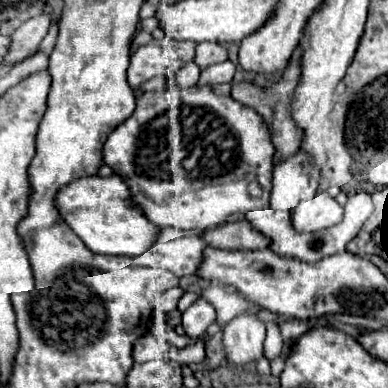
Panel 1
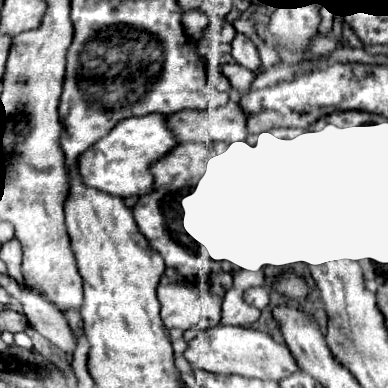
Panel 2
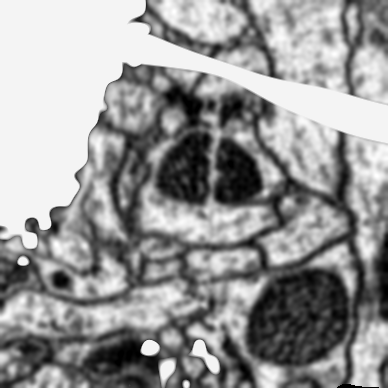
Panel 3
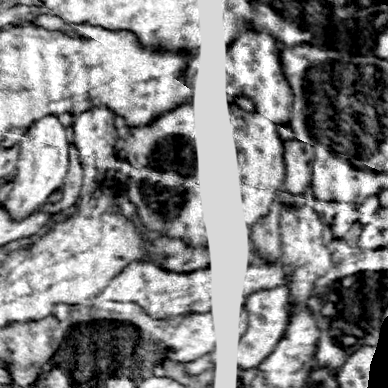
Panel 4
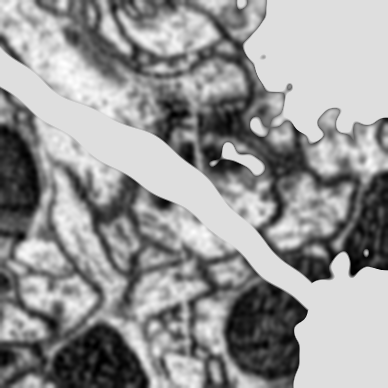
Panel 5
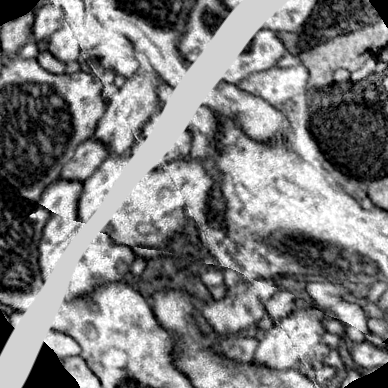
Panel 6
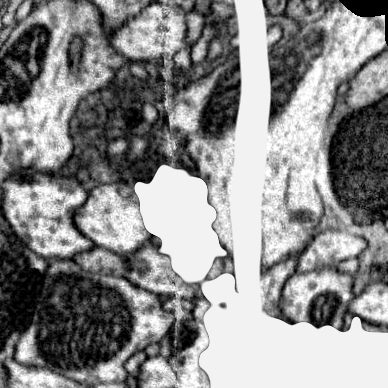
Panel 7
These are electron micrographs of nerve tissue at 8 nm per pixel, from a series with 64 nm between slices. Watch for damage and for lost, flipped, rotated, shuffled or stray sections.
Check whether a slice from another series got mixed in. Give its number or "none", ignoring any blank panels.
none

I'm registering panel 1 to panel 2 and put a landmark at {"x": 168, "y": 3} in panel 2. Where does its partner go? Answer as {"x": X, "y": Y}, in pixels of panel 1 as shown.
{"x": 114, "y": 374}

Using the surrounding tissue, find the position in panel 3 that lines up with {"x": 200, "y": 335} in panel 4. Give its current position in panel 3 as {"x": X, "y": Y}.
{"x": 76, "y": 252}

